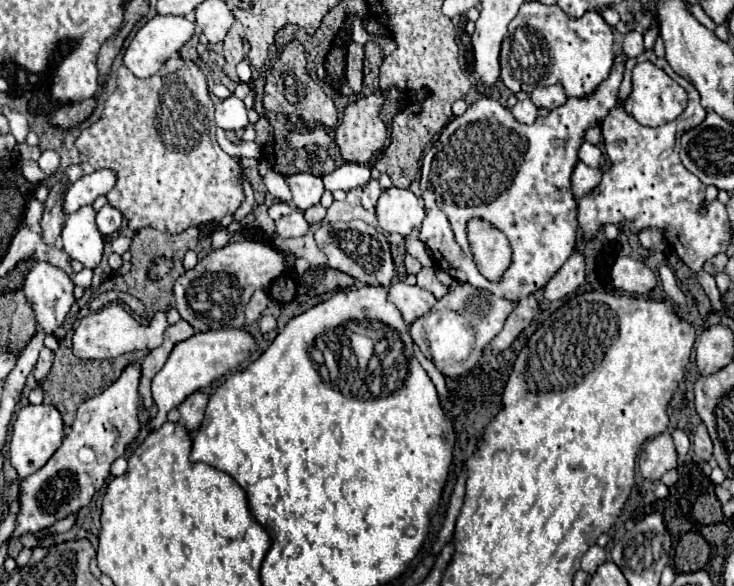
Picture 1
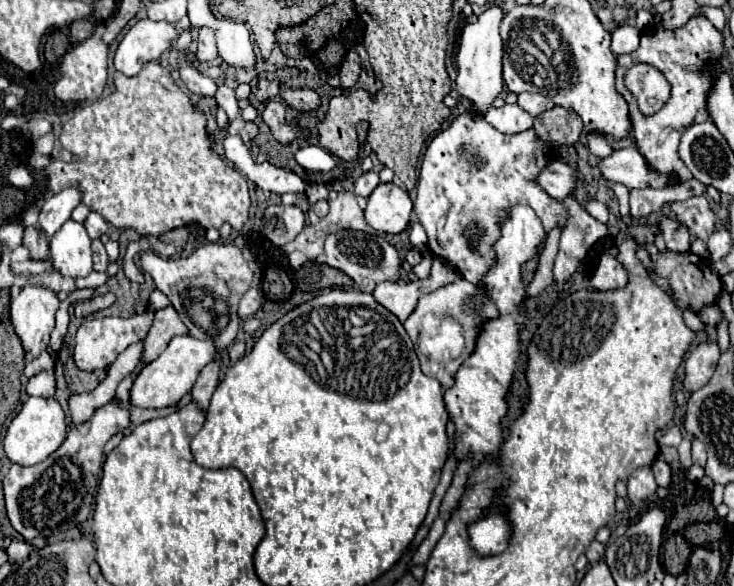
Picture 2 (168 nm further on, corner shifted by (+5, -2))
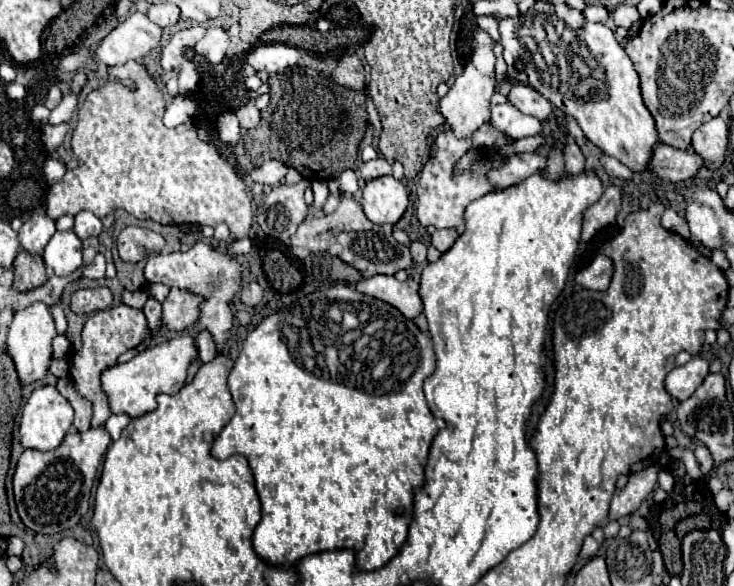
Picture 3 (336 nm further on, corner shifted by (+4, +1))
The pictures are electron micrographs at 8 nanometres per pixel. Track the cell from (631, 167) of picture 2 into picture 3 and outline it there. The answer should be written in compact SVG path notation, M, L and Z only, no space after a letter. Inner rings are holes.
M664 143L656 147L656 159L652 159L652 167L656 167L656 171L660 171L668 183L684 183L692 179L704 165L706 159L694 149L676 149Z

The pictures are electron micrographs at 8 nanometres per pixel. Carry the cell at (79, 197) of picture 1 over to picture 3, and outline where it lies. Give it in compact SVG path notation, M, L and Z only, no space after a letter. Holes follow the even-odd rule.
M42 213L32 215L28 221L22 223L22 227L18 231L20 249L30 255L40 255L42 249L46 247L48 239L54 235L54 231L56 231L56 227L54 227L52 219L48 219Z

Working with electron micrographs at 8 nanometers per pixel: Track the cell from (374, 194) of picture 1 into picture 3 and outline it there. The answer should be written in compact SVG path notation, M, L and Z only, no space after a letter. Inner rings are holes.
M376 157L372 161L366 161L362 167L360 167L360 177L364 181L368 179L376 179L376 177L382 177L382 175L392 175L392 163L386 159L386 157Z

